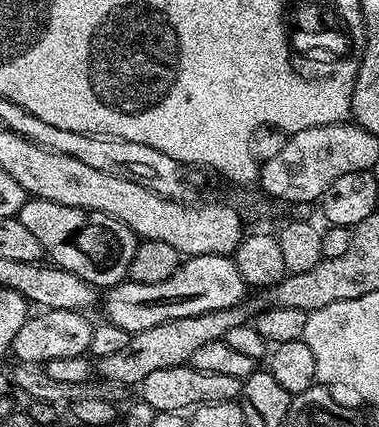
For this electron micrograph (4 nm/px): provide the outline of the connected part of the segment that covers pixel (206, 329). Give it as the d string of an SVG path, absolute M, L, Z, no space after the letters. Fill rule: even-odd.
M237 306L214 310L210 314L194 314L190 318L170 318L170 322L158 322L158 326L150 326L150 330L131 333L123 350L99 360L99 375L110 383L138 386L142 378L148 377L153 370L170 370L174 366L188 364L195 352L206 346L206 342L224 339L224 335L234 330L234 326L242 326L249 320L250 312L248 316L244 306Z

